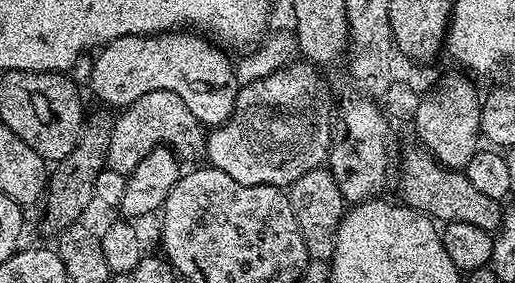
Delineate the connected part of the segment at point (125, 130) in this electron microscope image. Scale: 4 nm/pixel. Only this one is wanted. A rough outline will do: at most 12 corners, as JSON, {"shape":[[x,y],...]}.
{"shape":[[145,92],[115,118],[106,169],[133,172],[153,148],[205,150],[177,92]]}

